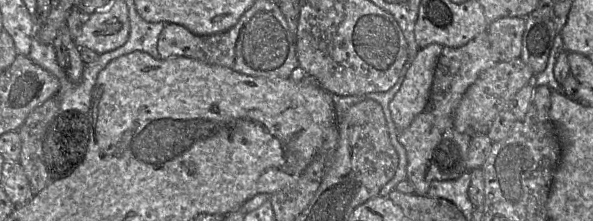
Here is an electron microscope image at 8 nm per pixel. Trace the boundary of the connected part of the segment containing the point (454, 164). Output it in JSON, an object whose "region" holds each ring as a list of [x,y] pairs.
{"region":[[[487,31],[461,47],[443,47],[425,108],[406,129],[398,132],[398,140],[406,150],[407,180],[412,183],[415,194],[427,196],[433,180],[454,180],[467,171],[466,160],[472,136],[455,129],[454,113],[465,92],[480,74],[499,62]]]}

